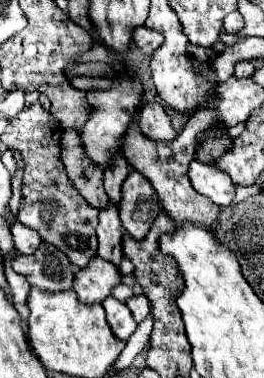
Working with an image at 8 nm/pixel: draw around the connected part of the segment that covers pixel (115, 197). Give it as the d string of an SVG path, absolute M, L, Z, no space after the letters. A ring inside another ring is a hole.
M116 156L112 166L114 168L104 172L104 190L106 190L108 198L110 198L110 202L114 206L118 206L120 204L120 188L122 188L124 178L128 176L128 162L126 162L126 158Z

